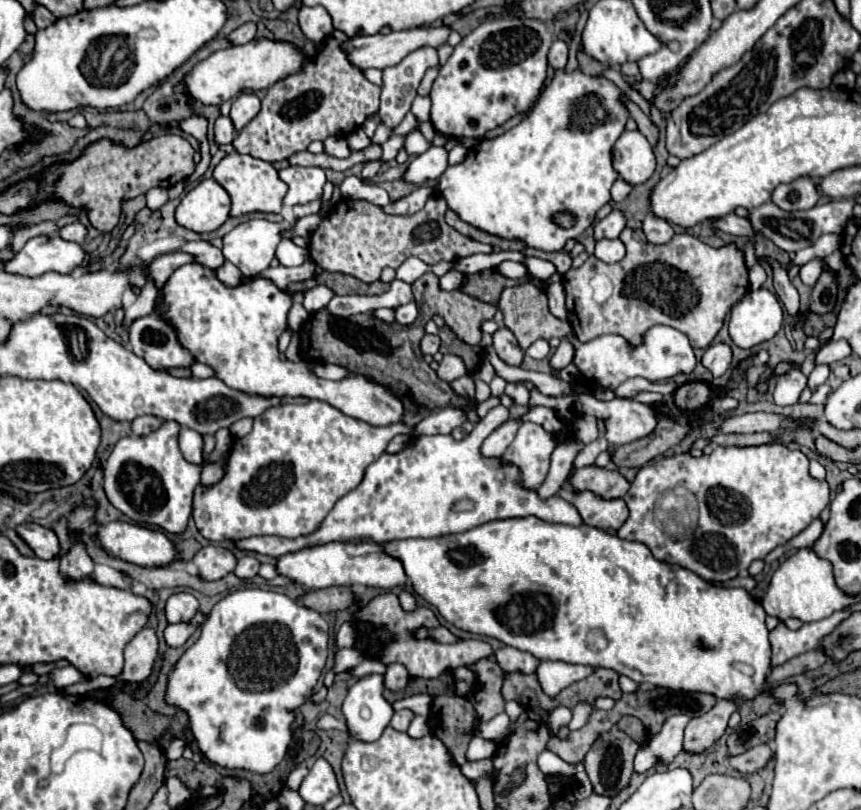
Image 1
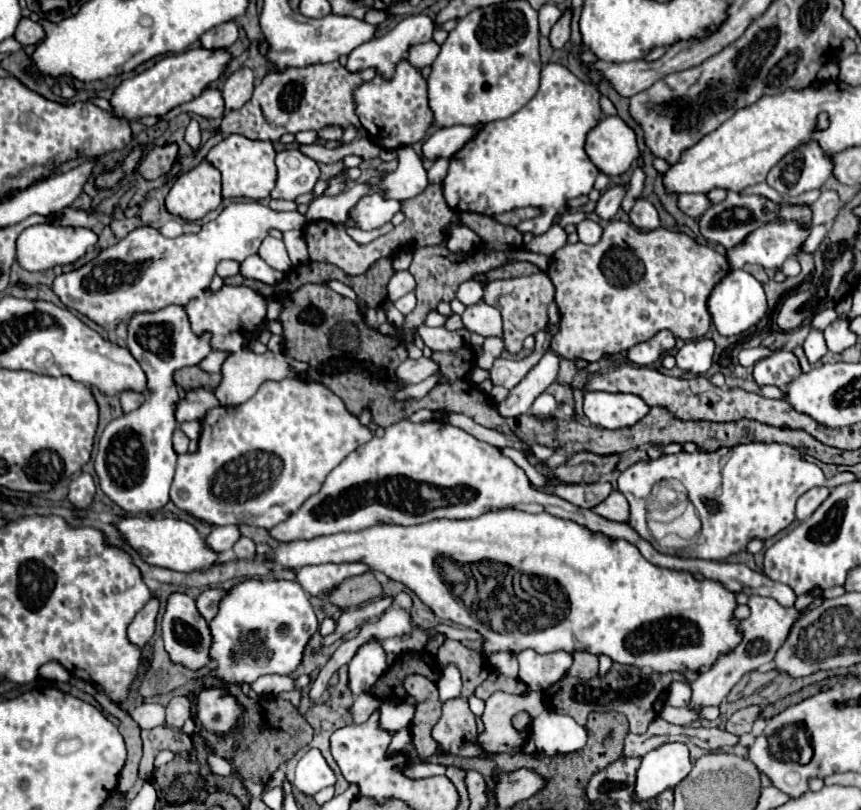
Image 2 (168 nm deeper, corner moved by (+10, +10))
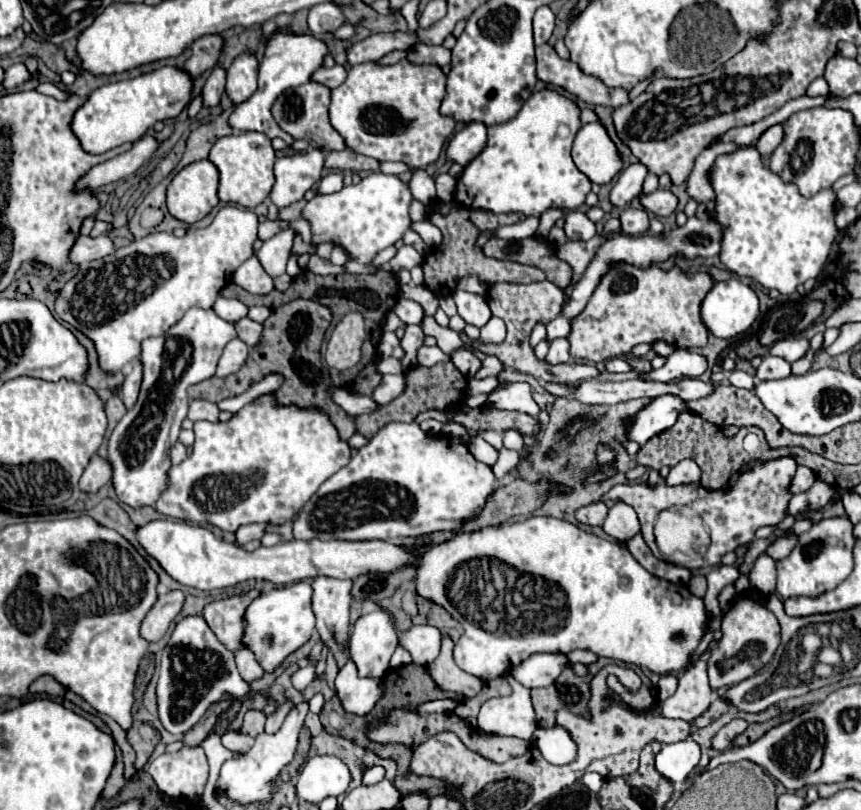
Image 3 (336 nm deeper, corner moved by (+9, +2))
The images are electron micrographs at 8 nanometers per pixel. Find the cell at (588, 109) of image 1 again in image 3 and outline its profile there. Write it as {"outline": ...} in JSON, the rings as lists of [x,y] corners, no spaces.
{"outline":[[[553,89],[533,93],[517,117],[489,127],[489,143],[459,177],[455,201],[467,209],[535,217],[541,217],[541,213],[551,207],[563,211],[583,207],[591,191],[591,181],[571,159],[571,145],[579,127],[579,107],[571,99]]]}

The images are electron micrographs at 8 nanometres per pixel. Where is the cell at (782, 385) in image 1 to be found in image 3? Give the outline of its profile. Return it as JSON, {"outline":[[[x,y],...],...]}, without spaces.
{"outline":[[[767,355],[761,365],[757,367],[757,379],[761,381],[771,381],[771,379],[783,379],[783,377],[789,377],[791,375],[791,365],[781,359],[781,357],[773,357],[773,355]]]}

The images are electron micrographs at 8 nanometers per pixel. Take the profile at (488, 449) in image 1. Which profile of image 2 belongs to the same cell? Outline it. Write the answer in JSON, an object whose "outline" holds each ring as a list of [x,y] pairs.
{"outline":[[[546,353],[540,363],[514,387],[510,395],[498,403],[498,413],[502,417],[518,417],[520,413],[528,413],[534,399],[556,379],[560,359],[552,353]]]}

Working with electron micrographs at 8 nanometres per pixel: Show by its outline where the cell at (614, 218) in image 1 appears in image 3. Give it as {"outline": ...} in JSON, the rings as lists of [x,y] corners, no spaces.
{"outline":[[[639,161],[625,167],[619,173],[619,179],[615,181],[615,185],[611,189],[611,203],[615,207],[625,207],[635,197],[639,197],[641,191],[643,191],[643,179],[645,179],[647,173],[649,173],[647,167],[643,163],[639,163]]]}

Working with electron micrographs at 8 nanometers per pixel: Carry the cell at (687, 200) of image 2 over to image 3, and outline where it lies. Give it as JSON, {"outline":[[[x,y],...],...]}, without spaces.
{"outline":[[[657,189],[653,193],[639,195],[639,201],[641,201],[645,211],[655,213],[657,217],[671,215],[677,209],[677,197],[671,191],[665,191],[665,189]]]}

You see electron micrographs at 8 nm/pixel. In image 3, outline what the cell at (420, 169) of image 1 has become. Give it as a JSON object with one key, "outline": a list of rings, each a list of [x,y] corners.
{"outline":[[[479,121],[463,125],[453,133],[447,147],[447,157],[459,165],[467,165],[487,145],[487,127]]]}

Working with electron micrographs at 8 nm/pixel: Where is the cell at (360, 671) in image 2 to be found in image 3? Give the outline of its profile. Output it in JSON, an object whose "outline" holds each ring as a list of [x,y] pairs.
{"outline":[[[377,605],[375,611],[361,615],[351,633],[351,659],[361,677],[381,677],[389,669],[389,659],[399,645],[393,615]]]}

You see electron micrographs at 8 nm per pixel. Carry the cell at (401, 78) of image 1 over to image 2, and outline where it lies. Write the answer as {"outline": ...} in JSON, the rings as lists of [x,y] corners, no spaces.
{"outline":[[[426,15],[406,17],[404,21],[400,21],[400,23],[398,23],[390,33],[386,33],[384,37],[378,37],[376,41],[368,41],[368,43],[356,47],[356,49],[348,55],[348,65],[346,65],[346,69],[348,69],[348,71],[360,71],[360,69],[374,67],[380,77],[392,77],[392,73],[396,71],[396,65],[398,65],[402,59],[408,59],[410,47],[414,47],[414,45],[418,45],[418,43],[428,43],[428,41],[432,39],[432,33],[434,33],[434,23],[432,23],[430,17],[426,17]]]}

